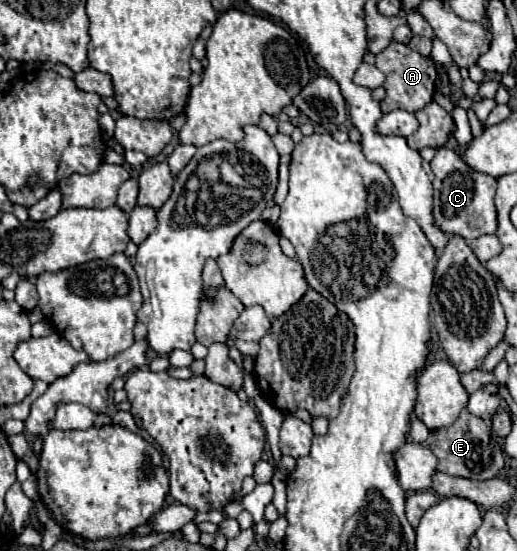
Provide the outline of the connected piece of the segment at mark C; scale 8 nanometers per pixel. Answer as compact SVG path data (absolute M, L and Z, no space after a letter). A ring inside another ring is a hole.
M450 146L436 150L434 160L430 162L434 172L434 224L446 234L458 234L466 240L474 240L482 234L496 232L496 178L482 172L474 172L464 160L462 154Z

